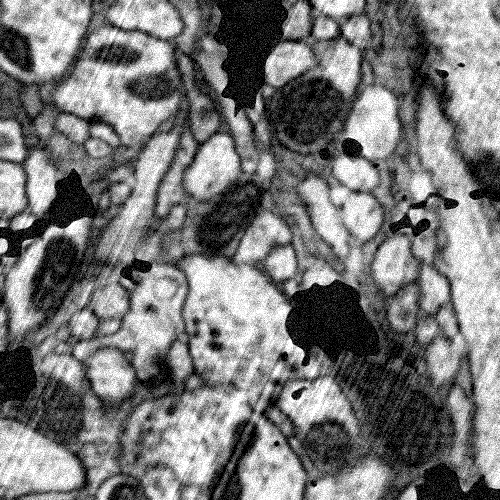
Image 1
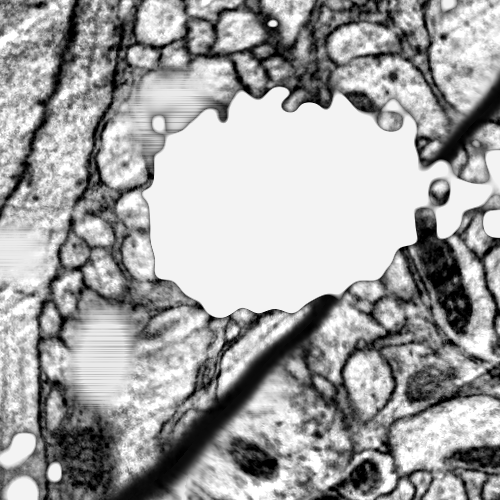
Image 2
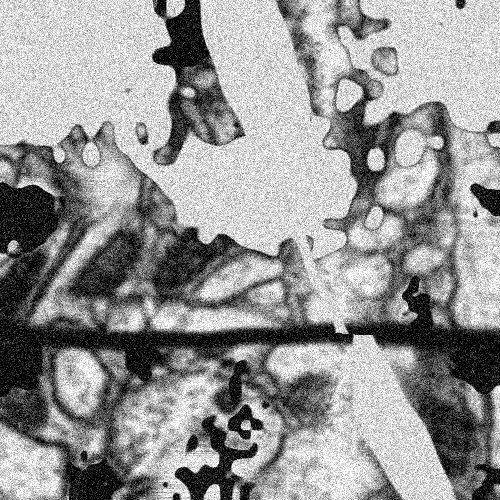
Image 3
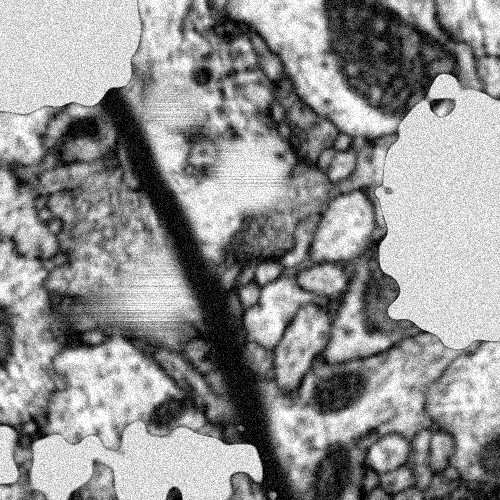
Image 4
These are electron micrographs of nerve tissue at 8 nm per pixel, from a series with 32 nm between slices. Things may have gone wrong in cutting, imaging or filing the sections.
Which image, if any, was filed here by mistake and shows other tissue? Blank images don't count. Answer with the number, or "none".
4

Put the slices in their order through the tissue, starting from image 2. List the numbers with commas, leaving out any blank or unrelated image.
2, 3, 1

